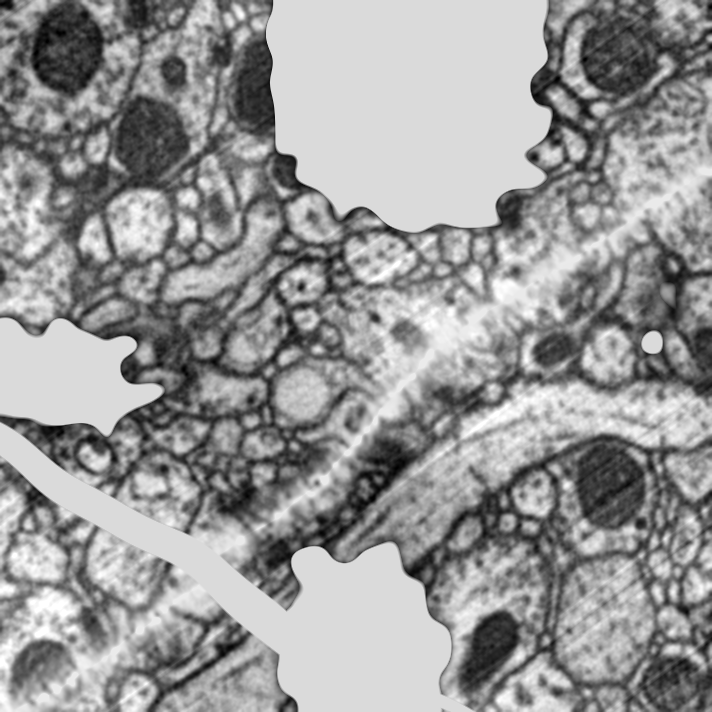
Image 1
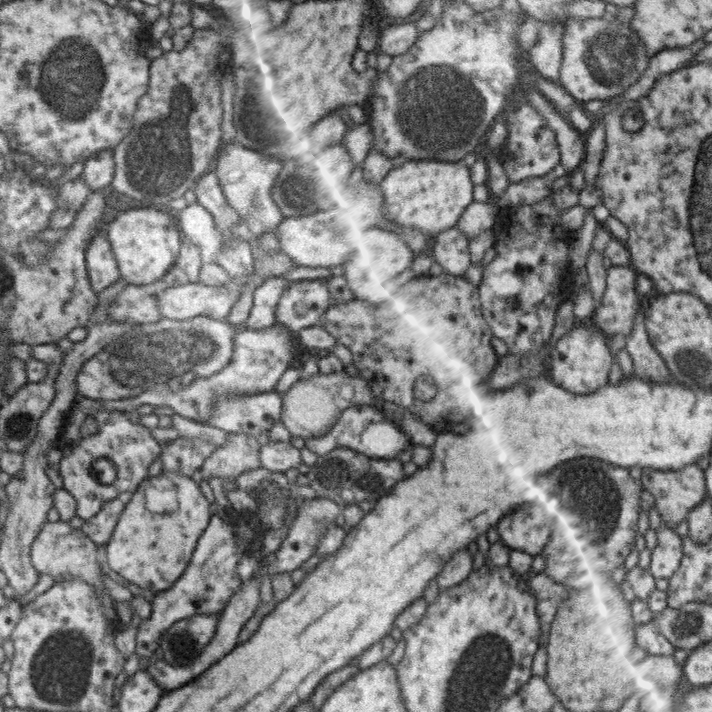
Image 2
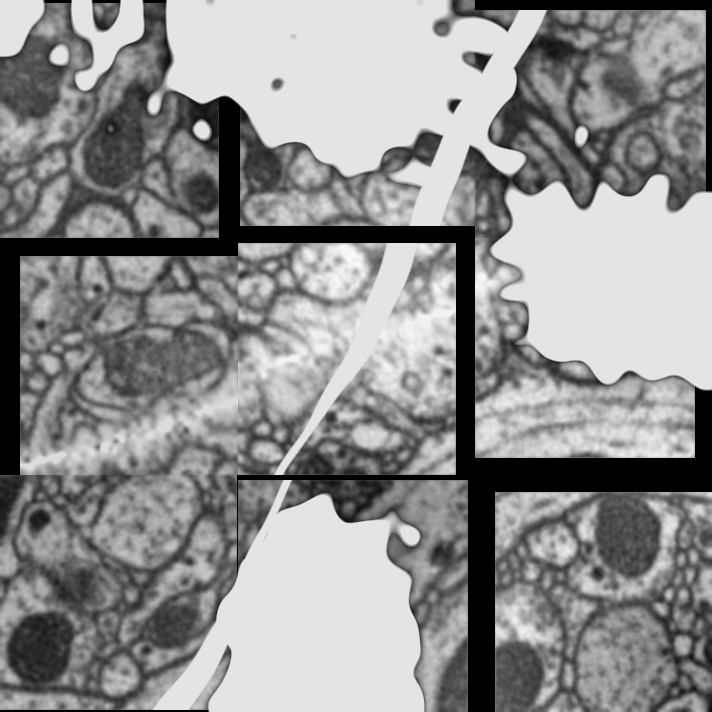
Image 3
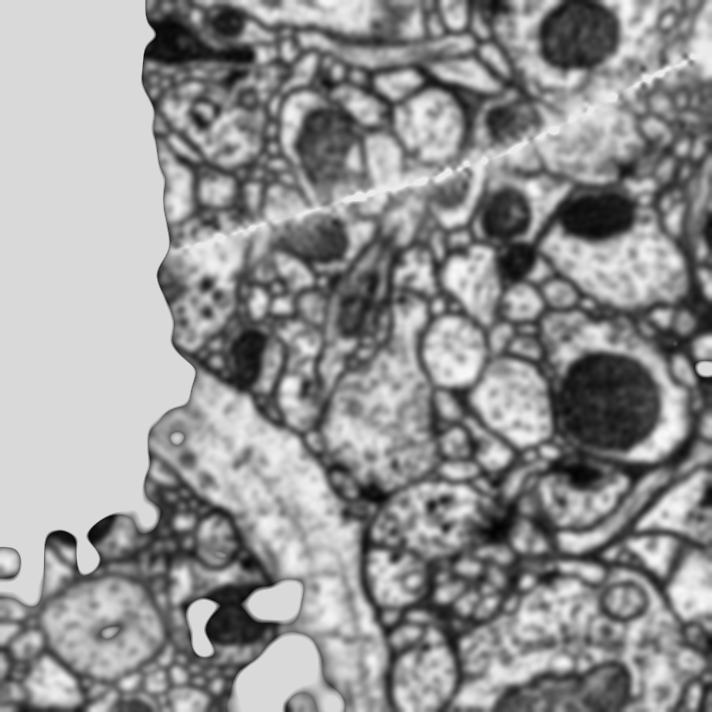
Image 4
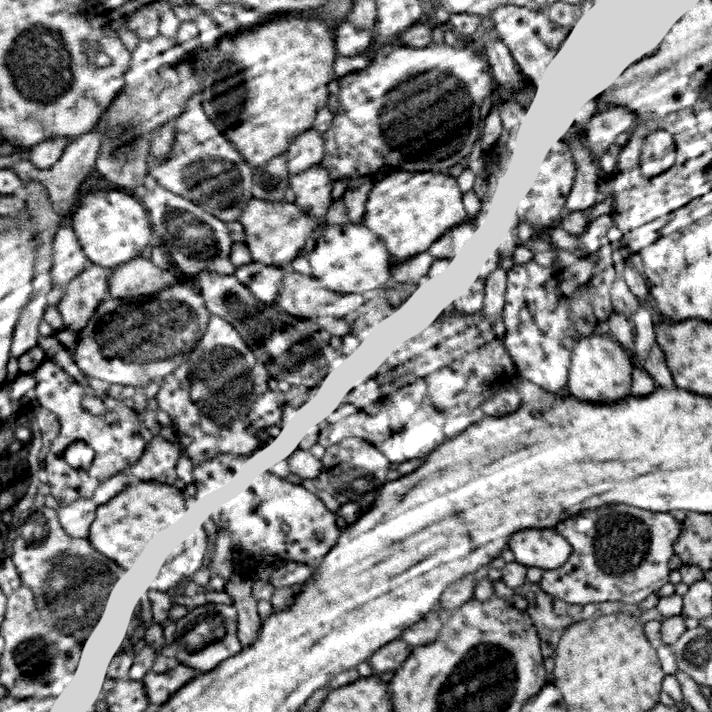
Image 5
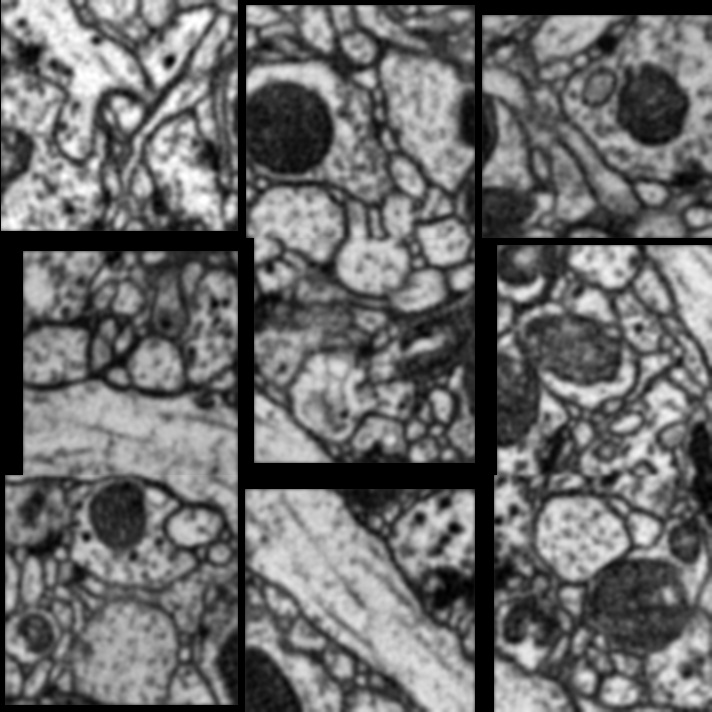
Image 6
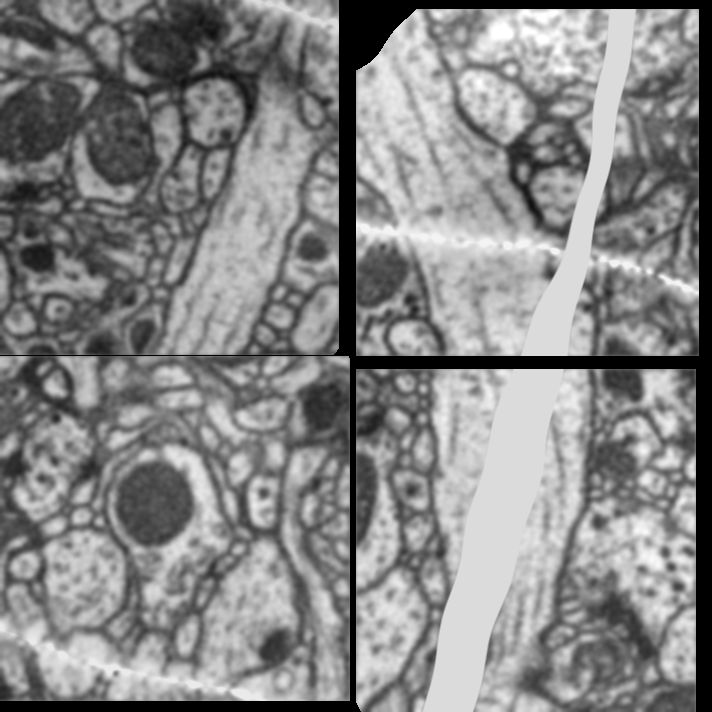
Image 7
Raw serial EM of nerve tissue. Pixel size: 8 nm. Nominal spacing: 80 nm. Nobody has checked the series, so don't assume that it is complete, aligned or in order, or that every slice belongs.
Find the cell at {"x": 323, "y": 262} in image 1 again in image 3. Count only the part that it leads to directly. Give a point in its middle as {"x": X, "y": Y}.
{"x": 248, "y": 301}

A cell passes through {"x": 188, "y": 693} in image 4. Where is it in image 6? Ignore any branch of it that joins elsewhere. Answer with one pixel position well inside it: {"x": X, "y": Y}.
{"x": 33, "y": 587}

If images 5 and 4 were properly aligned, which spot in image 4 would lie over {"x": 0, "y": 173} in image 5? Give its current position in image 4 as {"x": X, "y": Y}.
{"x": 463, "y": 7}

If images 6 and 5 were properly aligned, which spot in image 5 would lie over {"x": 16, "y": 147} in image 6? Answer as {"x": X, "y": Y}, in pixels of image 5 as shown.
{"x": 711, "y": 168}

